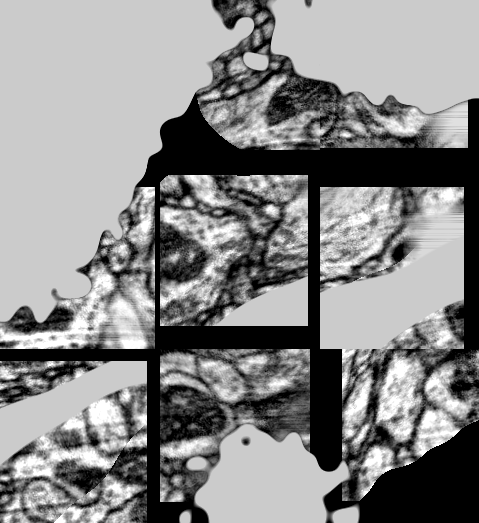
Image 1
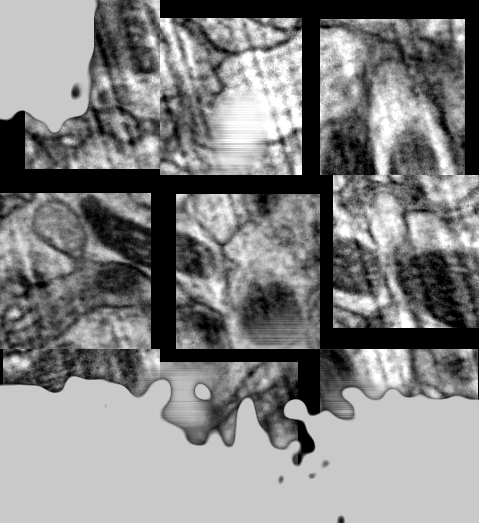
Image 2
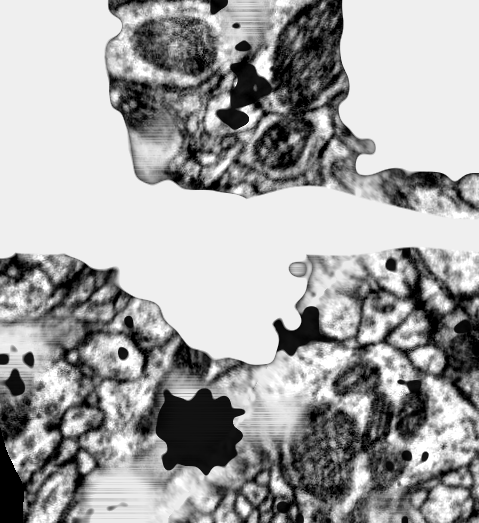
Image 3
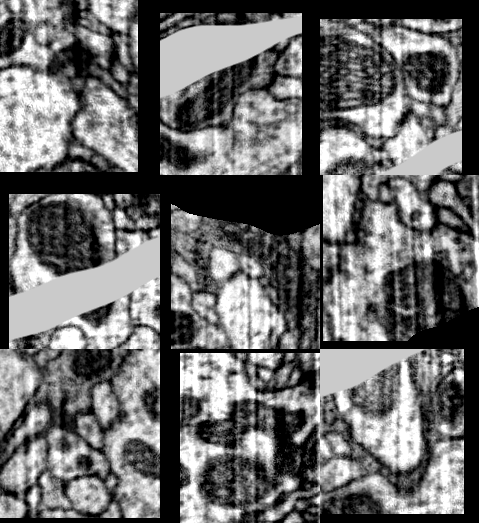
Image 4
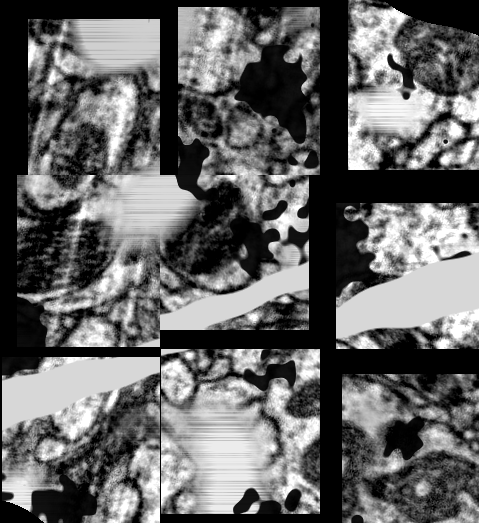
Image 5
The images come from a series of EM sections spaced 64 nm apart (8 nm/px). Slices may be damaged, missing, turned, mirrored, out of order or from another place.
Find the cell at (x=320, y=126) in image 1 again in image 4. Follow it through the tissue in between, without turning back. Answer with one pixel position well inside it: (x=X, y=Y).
(x=456, y=404)

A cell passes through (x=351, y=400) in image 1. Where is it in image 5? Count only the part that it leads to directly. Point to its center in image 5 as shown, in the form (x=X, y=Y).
(x=172, y=376)

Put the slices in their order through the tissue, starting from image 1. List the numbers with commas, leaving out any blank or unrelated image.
1, 2, 3, 4, 5

